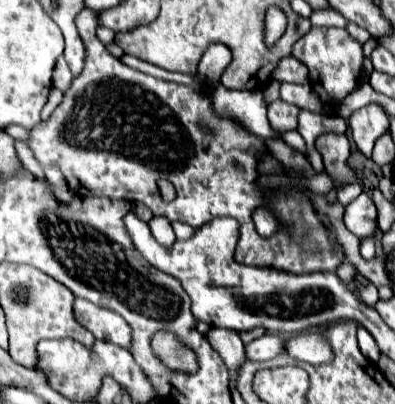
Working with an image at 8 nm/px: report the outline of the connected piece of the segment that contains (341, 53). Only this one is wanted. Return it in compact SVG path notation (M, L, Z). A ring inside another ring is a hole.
M313 26L305 36L301 36L291 52L299 62L309 68L309 80L321 102L339 104L349 92L357 88L361 66L363 66L363 48L351 38L345 28L317 28Z

